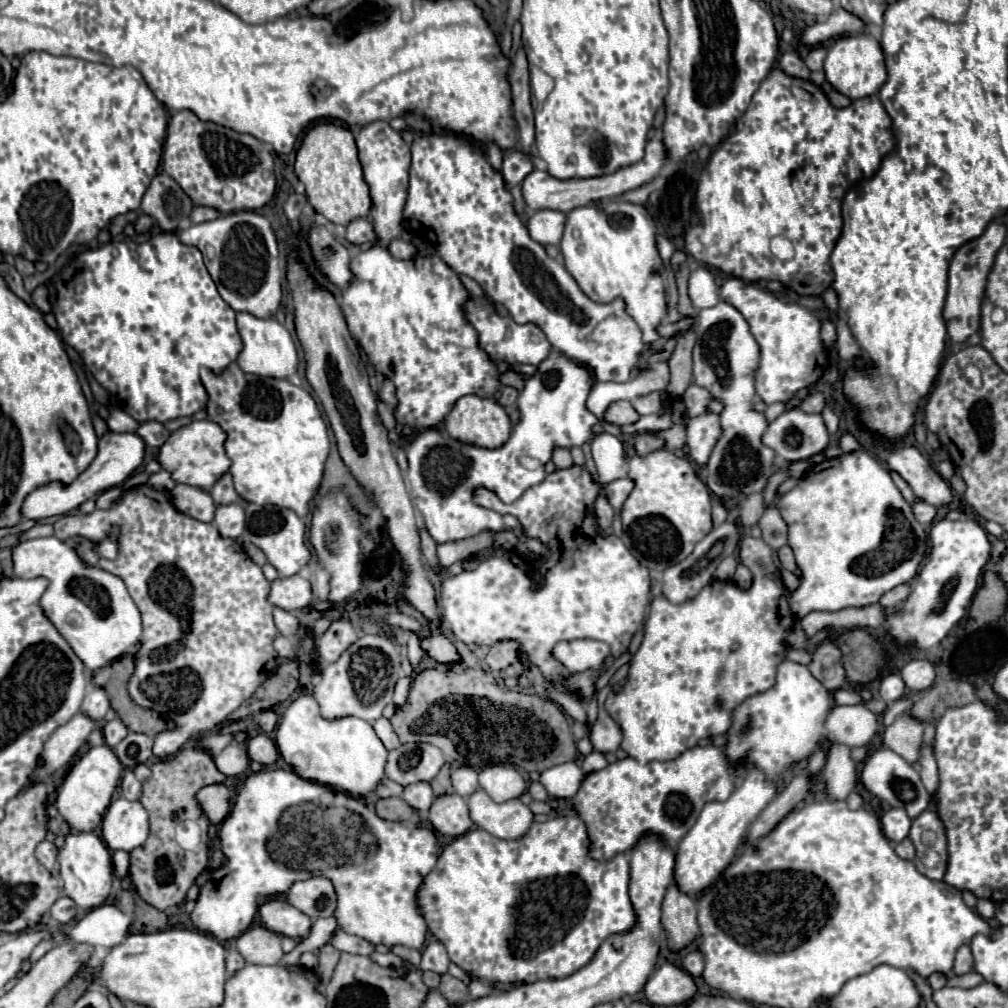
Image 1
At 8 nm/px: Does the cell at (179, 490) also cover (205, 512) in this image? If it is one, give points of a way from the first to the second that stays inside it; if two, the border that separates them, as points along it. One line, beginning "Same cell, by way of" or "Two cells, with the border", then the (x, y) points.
Same cell, by way of (208, 509)

